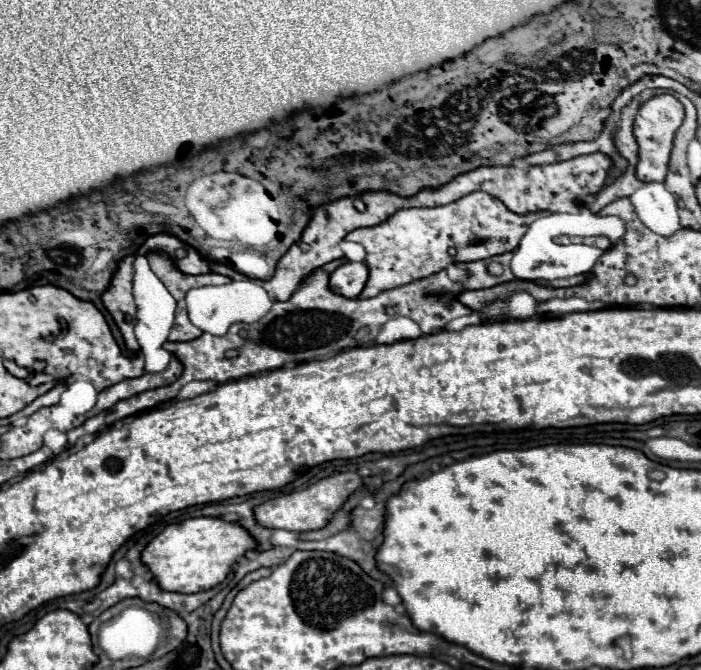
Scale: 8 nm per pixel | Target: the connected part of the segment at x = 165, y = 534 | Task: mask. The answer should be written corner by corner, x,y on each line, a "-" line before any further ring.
189,518
179,524
169,524
157,538
153,538
143,552
143,562
149,566
161,590
191,594
221,584
237,558
255,548
257,540
237,522
223,518

